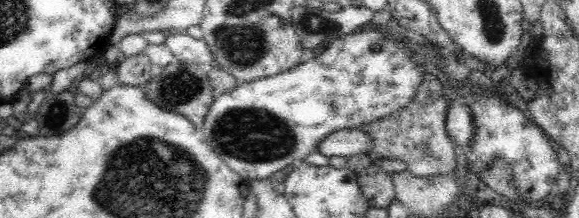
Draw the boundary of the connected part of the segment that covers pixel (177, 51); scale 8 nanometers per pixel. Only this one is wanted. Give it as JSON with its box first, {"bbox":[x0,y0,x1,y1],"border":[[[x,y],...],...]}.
{"bbox":[163,32,213,65],"border":[[[187,32],[165,36],[163,44],[169,48],[177,63],[200,65],[213,60],[206,41],[203,38],[194,39]]]}

